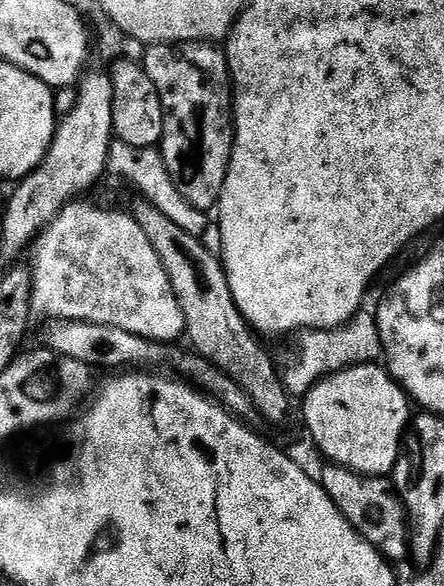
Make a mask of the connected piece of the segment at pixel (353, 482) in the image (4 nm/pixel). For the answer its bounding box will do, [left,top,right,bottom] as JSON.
[320,465,410,561]

